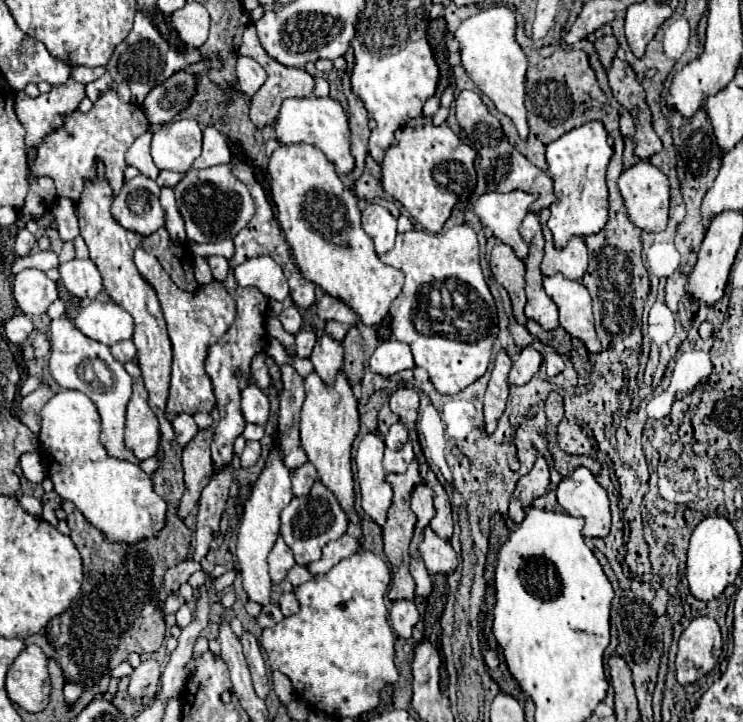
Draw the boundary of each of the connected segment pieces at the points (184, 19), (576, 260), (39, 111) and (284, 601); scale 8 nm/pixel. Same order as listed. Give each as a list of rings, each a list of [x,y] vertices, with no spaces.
[[[190,2],[172,14],[172,26],[188,48],[200,48],[208,38],[208,10],[198,2]]]
[[[548,208],[540,210],[540,224],[546,240],[546,254],[542,262],[542,274],[544,276],[554,276],[554,274],[564,274],[568,280],[580,280],[588,268],[588,250],[584,244],[584,238],[574,236],[566,248],[556,248],[552,234],[548,232]]]
[[[68,78],[64,84],[54,86],[48,94],[40,94],[38,98],[28,98],[24,92],[16,94],[16,104],[14,106],[16,106],[18,120],[26,130],[28,164],[30,164],[32,156],[36,156],[36,148],[44,142],[44,136],[48,136],[48,132],[54,132],[56,128],[60,128],[60,124],[64,124],[64,116],[68,116],[68,112],[74,112],[84,96],[86,96],[84,94],[84,84],[76,82],[74,78]]]
[[[294,592],[282,594],[282,598],[280,598],[280,610],[282,610],[284,616],[294,616],[300,610],[300,604],[298,604]]]

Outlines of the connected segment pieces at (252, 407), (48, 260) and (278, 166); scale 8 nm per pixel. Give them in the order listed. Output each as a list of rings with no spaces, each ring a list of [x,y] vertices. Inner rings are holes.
[[[248,384],[240,392],[240,410],[246,422],[266,426],[270,416],[270,400],[260,388],[256,388],[254,384]]]
[[[48,250],[48,252],[36,252],[32,256],[16,258],[12,262],[12,266],[10,266],[10,272],[12,272],[12,276],[16,276],[22,268],[38,268],[38,270],[46,272],[46,270],[50,270],[54,266],[58,266],[58,256],[52,250]]]
[[[282,144],[280,146],[270,156],[267,171],[270,174],[272,200],[278,210],[278,222],[284,232],[286,244],[290,246],[292,260],[296,260],[296,266],[300,268],[300,272],[304,272],[306,280],[312,280],[312,284],[320,286],[326,294],[350,306],[358,314],[364,326],[380,324],[386,318],[392,300],[402,290],[404,274],[398,268],[392,268],[380,262],[370,236],[362,230],[358,198],[338,178],[328,158],[318,148],[309,144]]]

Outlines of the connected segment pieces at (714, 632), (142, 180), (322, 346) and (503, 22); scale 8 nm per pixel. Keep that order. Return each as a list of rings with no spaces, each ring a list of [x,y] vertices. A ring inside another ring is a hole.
[[[694,618],[682,632],[676,654],[678,682],[692,684],[708,674],[722,652],[722,634],[714,618]]]
[[[136,176],[124,184],[112,202],[114,218],[132,232],[148,236],[166,226],[166,214],[160,206],[160,188],[148,176]]]
[[[330,336],[318,338],[310,362],[314,364],[314,372],[324,380],[324,384],[332,386],[338,372],[342,370],[342,344],[332,340]]]
[[[492,6],[492,8],[478,12],[476,16],[468,18],[460,24],[460,28],[456,30],[456,40],[460,42],[460,56],[462,56],[462,64],[468,72],[468,76],[496,104],[496,108],[500,112],[504,112],[514,122],[520,138],[526,140],[528,138],[528,108],[526,108],[524,100],[526,100],[528,56],[526,56],[524,48],[516,42],[516,14],[514,14],[514,10],[510,10],[506,6]]]

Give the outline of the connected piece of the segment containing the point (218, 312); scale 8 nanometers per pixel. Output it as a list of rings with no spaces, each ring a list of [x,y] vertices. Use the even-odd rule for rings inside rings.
[[[136,248],[134,262],[140,270],[140,274],[152,284],[152,288],[158,294],[166,324],[168,324],[168,336],[174,350],[174,362],[172,362],[172,376],[170,376],[170,394],[166,404],[166,418],[172,422],[178,414],[196,414],[196,412],[210,412],[216,404],[210,376],[204,370],[204,356],[206,348],[216,342],[228,326],[234,322],[236,306],[232,296],[228,296],[228,290],[220,280],[212,280],[210,284],[202,284],[196,292],[184,292],[178,288],[172,278],[164,272],[156,256],[144,252],[144,248]]]

